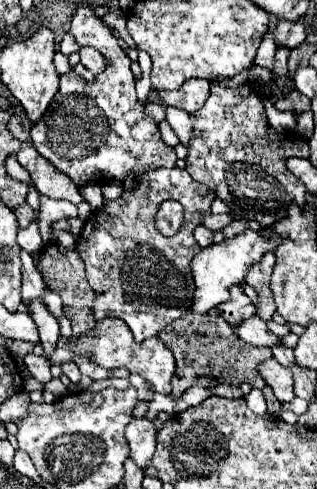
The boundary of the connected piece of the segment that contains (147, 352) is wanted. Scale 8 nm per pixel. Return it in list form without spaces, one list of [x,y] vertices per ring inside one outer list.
[[[106,318],[106,320],[96,322],[96,326],[94,326],[94,330],[90,334],[80,336],[80,338],[72,338],[70,342],[60,338],[58,344],[56,344],[54,354],[48,356],[48,360],[52,364],[62,364],[62,362],[70,362],[74,354],[86,356],[92,362],[96,362],[96,364],[100,364],[102,368],[108,368],[108,370],[128,368],[132,374],[140,374],[142,378],[146,378],[156,388],[156,392],[170,394],[170,380],[172,380],[174,372],[176,372],[172,352],[166,348],[166,344],[158,336],[148,338],[142,344],[138,344],[136,340],[132,340],[130,328],[126,328],[126,324],[122,320],[118,320],[118,318]]]

